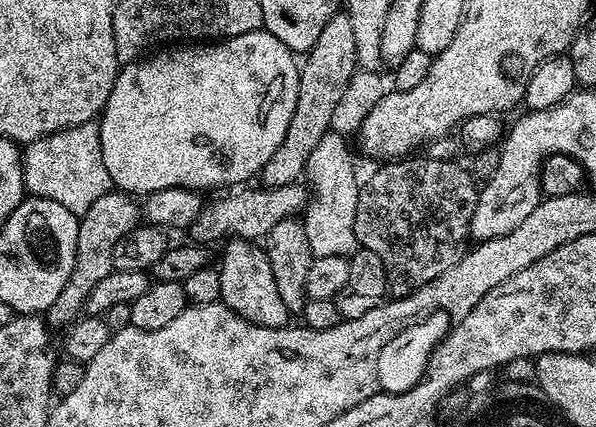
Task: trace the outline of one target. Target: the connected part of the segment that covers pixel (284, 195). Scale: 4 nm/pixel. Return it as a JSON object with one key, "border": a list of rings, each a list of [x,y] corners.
{"border":[[[298,183],[295,185],[287,185],[285,187],[275,187],[274,189],[266,189],[264,187],[256,187],[257,189],[249,189],[253,187],[241,187],[238,188],[236,191],[229,191],[226,192],[224,195],[226,197],[221,197],[218,201],[213,201],[206,204],[200,211],[197,218],[192,223],[191,226],[191,234],[193,233],[192,240],[197,243],[210,243],[209,241],[218,241],[218,243],[224,242],[226,239],[235,238],[235,237],[244,237],[246,241],[257,241],[258,239],[263,239],[267,234],[271,231],[271,227],[275,227],[275,223],[279,223],[285,217],[291,217],[297,214],[300,214],[302,210],[304,210],[307,204],[307,192],[305,193],[304,184]]]}

